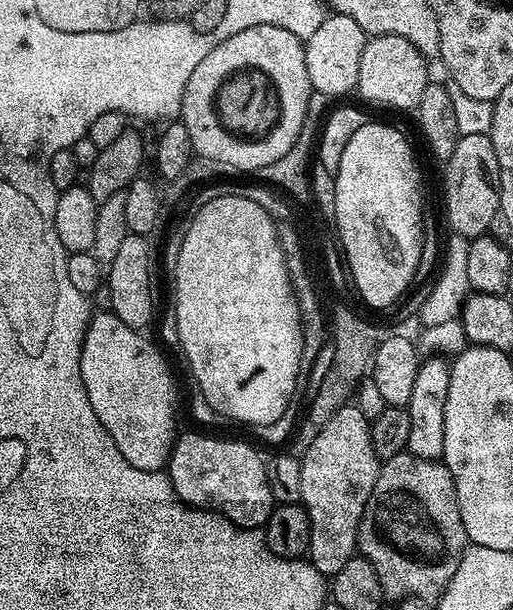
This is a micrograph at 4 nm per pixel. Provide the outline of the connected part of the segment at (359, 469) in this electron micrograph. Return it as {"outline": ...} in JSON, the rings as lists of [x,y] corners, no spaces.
{"outline":[[[347,404],[327,420],[319,428],[319,436],[307,448],[305,454],[300,455],[301,471],[303,472],[303,492],[300,505],[305,507],[307,516],[311,520],[311,536],[309,537],[308,561],[322,576],[332,576],[347,564],[358,553],[357,533],[361,517],[365,511],[367,500],[371,496],[371,488],[375,488],[377,473],[381,470],[381,462],[375,448],[371,444],[371,418],[365,415],[359,407]]]}

